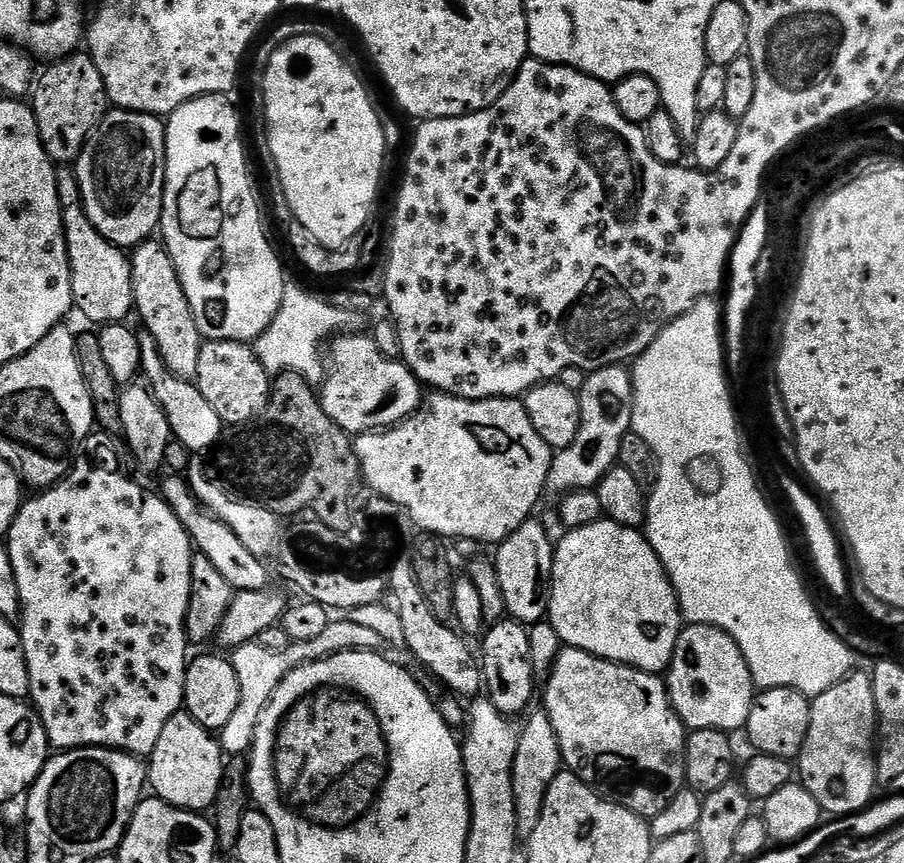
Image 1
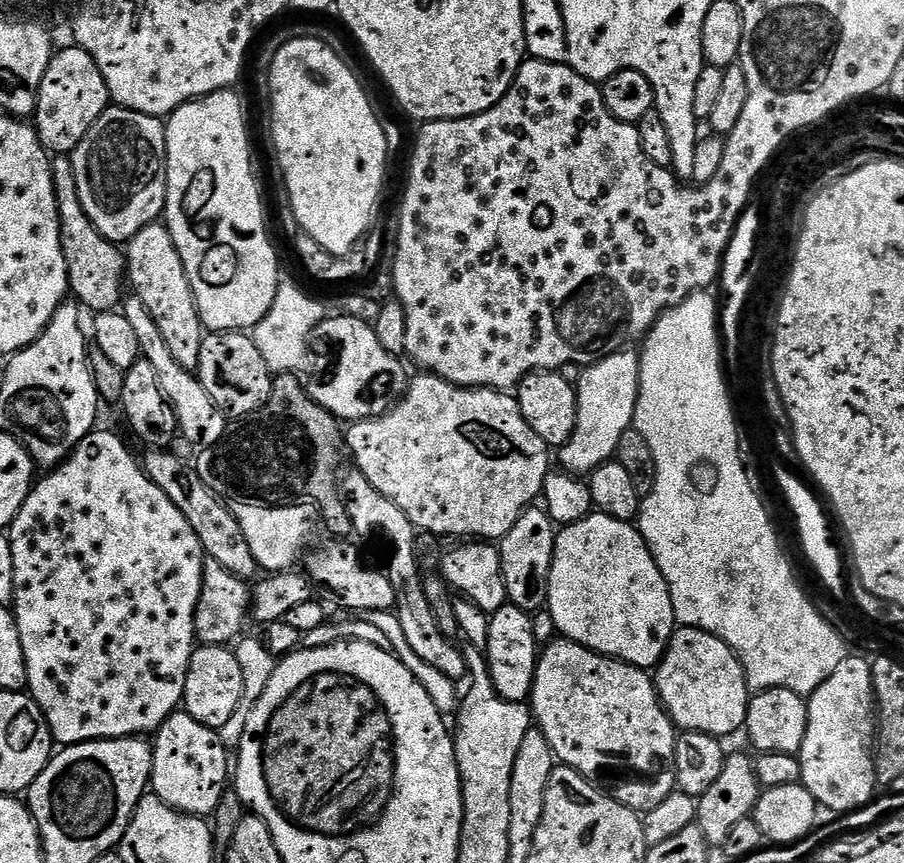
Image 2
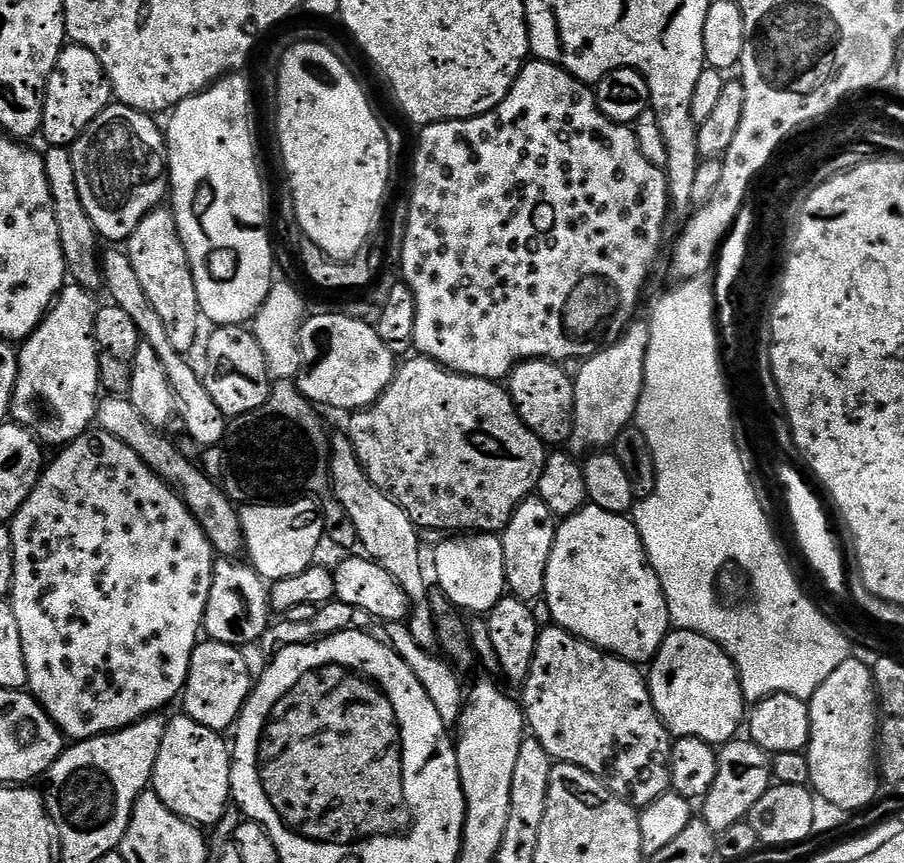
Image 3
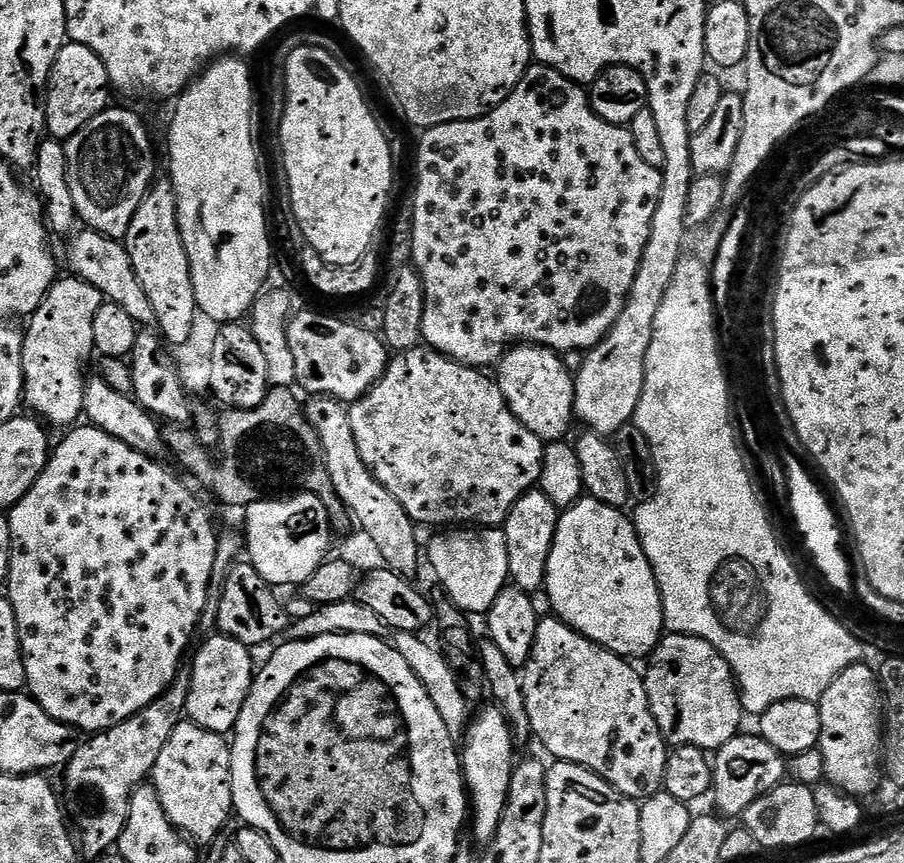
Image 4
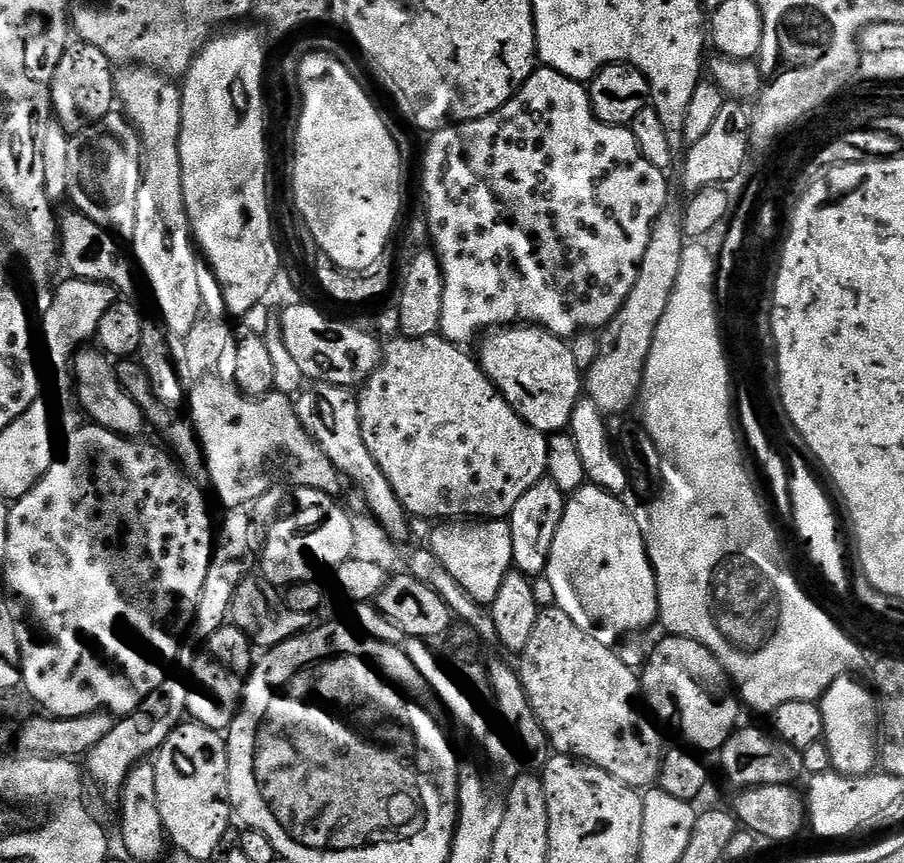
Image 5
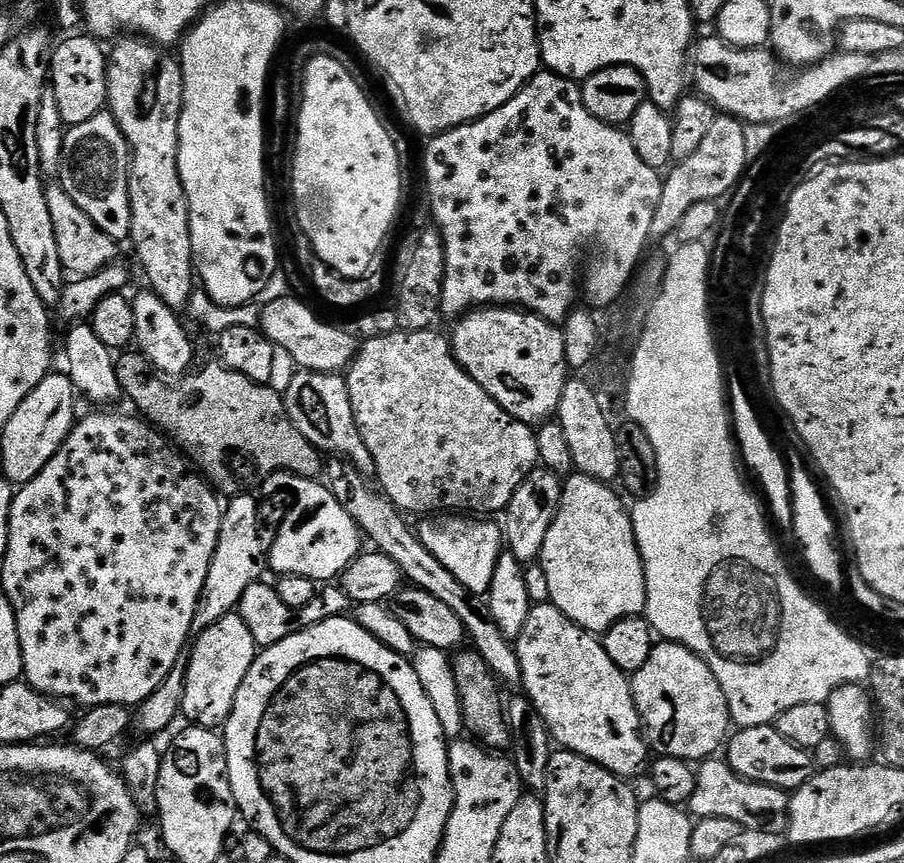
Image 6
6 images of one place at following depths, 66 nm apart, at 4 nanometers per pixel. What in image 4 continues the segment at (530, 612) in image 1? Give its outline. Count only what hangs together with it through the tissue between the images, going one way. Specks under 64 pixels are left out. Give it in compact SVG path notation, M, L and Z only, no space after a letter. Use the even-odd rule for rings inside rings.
M539 490L527 492L510 510L502 529L506 538L506 551L509 558L508 579L515 587L523 592L536 594L545 587L548 579L548 563L550 550L554 546L554 538L558 530L561 509L546 498L546 494Z

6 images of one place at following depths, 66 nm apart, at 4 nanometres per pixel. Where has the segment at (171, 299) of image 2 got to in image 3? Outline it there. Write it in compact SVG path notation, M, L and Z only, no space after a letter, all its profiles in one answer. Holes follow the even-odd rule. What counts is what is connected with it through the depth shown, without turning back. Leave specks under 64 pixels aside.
M167 207L155 208L130 234L126 241L126 251L130 258L130 266L134 266L134 275L146 298L150 298L150 306L162 318L166 334L174 350L185 354L191 353L196 339L200 336L202 313L198 302L198 290L194 286L194 274L190 270L190 262L186 258L186 250L182 246L182 238L178 234L178 226L174 214Z

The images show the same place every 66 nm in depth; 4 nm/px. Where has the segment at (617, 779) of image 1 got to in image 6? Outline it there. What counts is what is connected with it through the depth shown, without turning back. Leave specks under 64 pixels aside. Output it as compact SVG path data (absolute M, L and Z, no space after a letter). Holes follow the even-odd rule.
M550 602L533 603L530 618L522 626L522 634L514 641L518 662L522 666L522 690L542 714L553 741L563 751L573 752L587 760L593 760L606 771L621 778L632 778L645 771L650 760L650 745L640 723L640 715L634 702L629 673L622 671L610 660L603 643L593 633L580 628L562 610Z

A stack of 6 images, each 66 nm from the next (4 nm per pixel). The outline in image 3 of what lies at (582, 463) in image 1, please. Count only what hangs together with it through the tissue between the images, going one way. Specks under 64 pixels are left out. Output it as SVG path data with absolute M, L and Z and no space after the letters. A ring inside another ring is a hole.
M640 318L607 346L583 361L581 374L574 381L574 420L570 448L573 453L591 453L615 445L618 434L633 423L644 389L644 363L650 342L648 325Z

